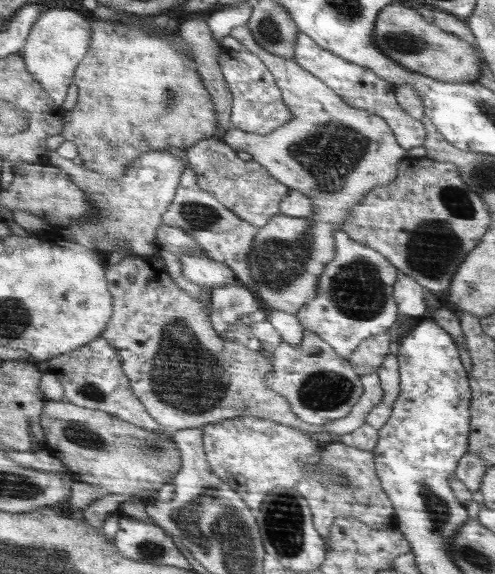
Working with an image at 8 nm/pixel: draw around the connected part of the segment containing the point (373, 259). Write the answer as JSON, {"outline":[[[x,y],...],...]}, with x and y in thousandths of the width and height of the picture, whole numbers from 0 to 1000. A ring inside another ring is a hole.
{"outline":[[[687,399],[675,402],[675,425],[681,429],[681,443],[659,460],[648,484],[642,486],[642,512],[634,514],[634,521],[618,528],[598,549],[614,573],[638,580],[673,605],[683,620],[705,627],[711,611],[731,592],[776,580],[776,575],[784,575],[800,561],[804,540],[800,540],[802,524],[796,523],[794,498],[802,491],[802,467],[762,434],[715,418]]]}

